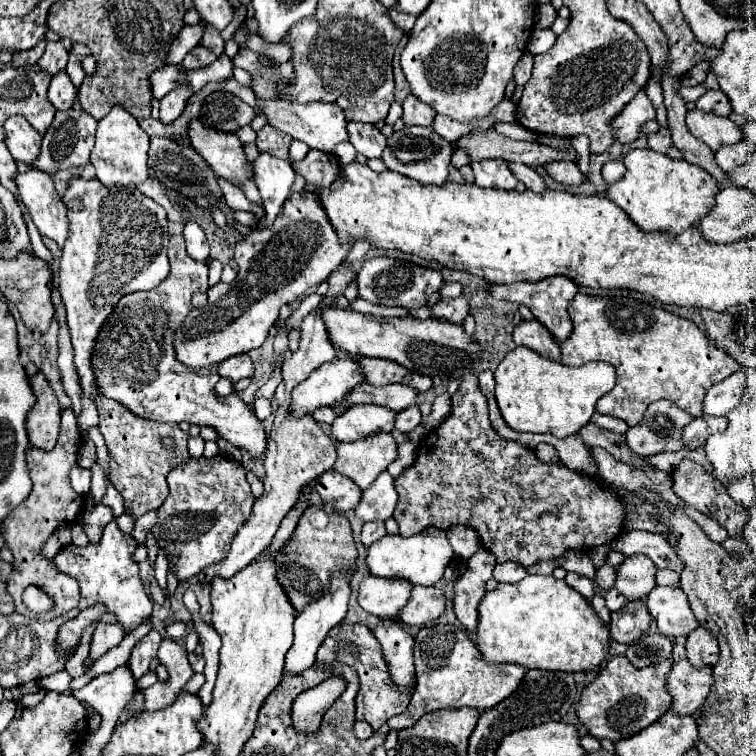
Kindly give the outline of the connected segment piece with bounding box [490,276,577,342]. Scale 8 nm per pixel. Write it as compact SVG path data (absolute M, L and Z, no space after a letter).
M551 276L549 280L541 280L537 284L491 284L490 294L498 300L511 300L511 302L521 302L525 306L529 306L529 310L535 314L535 318L551 332L551 336L557 342L565 342L571 332L573 332L573 322L571 316L567 312L573 296L577 294L577 286L573 284L573 280L565 280L565 276Z

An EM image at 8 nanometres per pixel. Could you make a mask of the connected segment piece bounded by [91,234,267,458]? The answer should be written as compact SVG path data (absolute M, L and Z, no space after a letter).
M181 234L169 240L169 264L171 270L165 282L153 290L123 296L101 326L91 356L97 390L101 396L123 404L141 418L211 426L221 438L247 450L251 458L261 458L267 446L265 428L239 396L217 396L217 366L193 370L177 364L177 358L173 358L173 332L191 310L191 296L195 292L207 292L209 284L207 266L195 262L185 252Z

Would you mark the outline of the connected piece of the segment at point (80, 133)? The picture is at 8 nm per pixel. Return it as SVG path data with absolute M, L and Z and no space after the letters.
M71 108L69 112L57 112L51 126L49 126L49 130L47 130L47 134L43 136L41 154L31 166L37 168L37 170L47 172L51 176L57 174L59 170L85 166L89 162L89 154L91 154L91 148L93 148L95 128L97 128L97 122L85 110Z

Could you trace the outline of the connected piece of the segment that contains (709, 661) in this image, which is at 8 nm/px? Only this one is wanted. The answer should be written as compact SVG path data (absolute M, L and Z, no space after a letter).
M699 626L697 632L689 634L689 638L687 638L687 660L695 668L703 668L703 666L713 668L717 664L717 658L719 658L719 646L709 636L709 632L705 632L705 628Z

